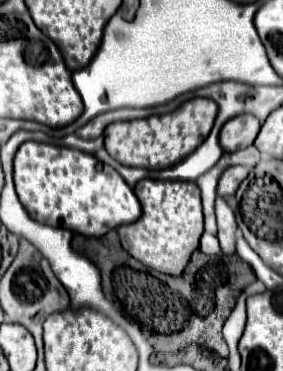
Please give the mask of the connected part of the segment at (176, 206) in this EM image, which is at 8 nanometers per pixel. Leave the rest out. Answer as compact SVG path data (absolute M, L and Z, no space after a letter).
M140 180L134 186L134 192L142 204L142 216L136 222L122 224L118 228L122 248L146 266L170 276L180 276L204 232L200 188L196 182Z

